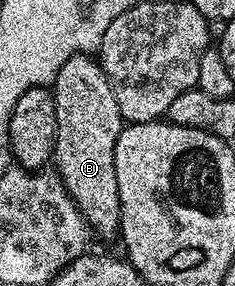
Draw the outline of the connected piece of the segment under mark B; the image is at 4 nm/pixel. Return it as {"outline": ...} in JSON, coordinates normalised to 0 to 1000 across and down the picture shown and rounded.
{"outline":[[[336,185],[264,220],[221,329],[247,402],[238,510],[221,531],[230,601],[264,626],[396,818],[489,832],[511,808],[511,699],[502,612],[485,612],[485,514],[519,413],[468,276],[404,196]]]}

